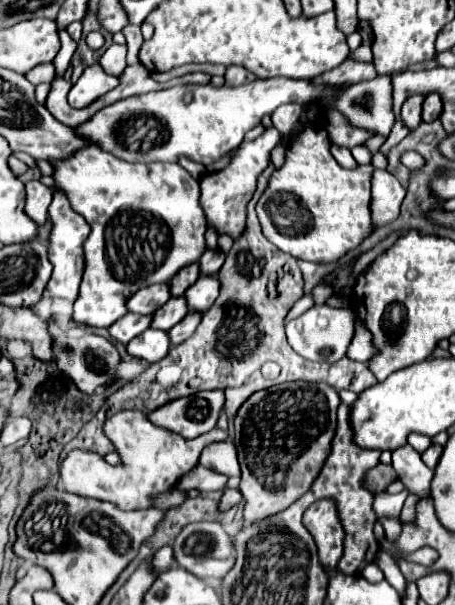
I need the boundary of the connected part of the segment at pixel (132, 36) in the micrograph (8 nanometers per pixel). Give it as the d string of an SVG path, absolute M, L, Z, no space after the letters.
M125 28L123 30L125 38L127 38L127 48L129 48L129 54L127 54L127 62L129 64L135 64L139 58L139 48L143 44L143 36L141 36L141 28Z

